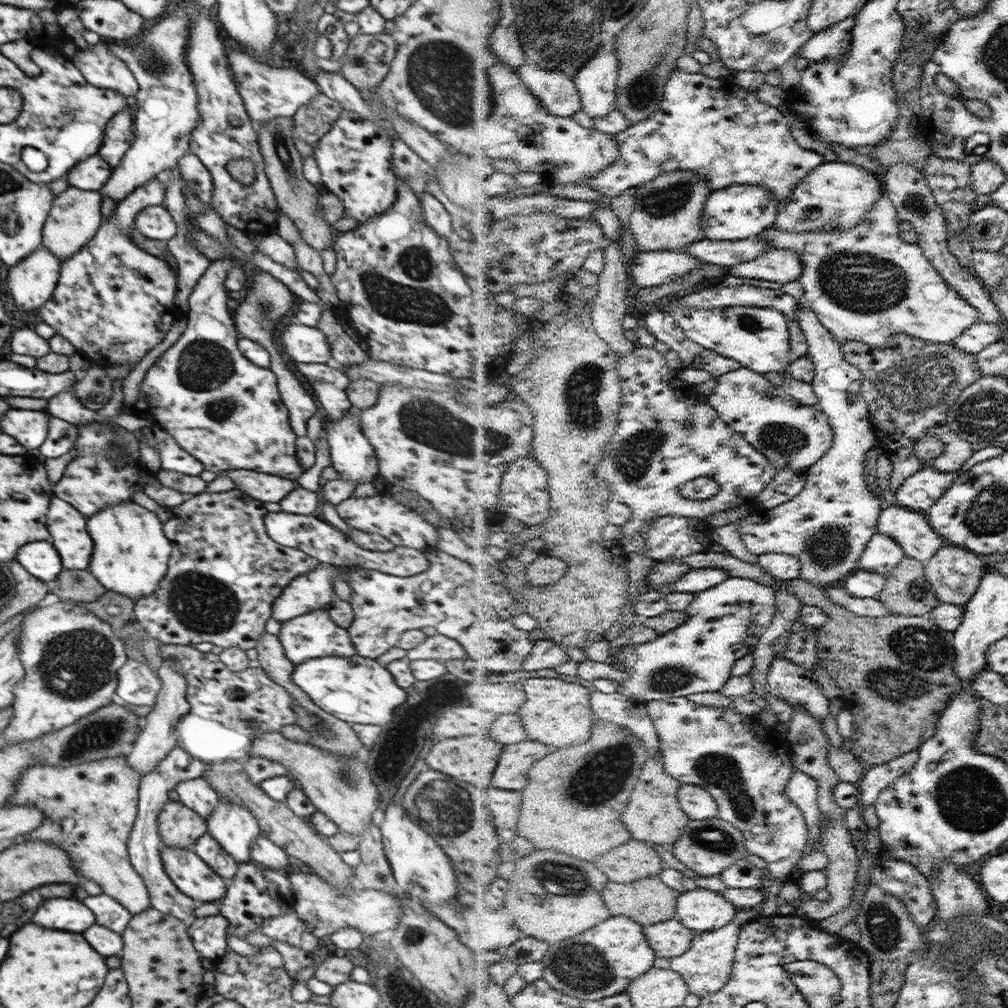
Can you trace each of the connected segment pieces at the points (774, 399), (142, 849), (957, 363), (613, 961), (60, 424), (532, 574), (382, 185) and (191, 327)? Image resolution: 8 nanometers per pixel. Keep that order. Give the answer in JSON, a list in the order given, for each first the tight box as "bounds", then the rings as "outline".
[{"bounds":[709,366,835,471],"outline":[[[745,366],[742,370],[721,376],[714,392],[709,395],[709,401],[732,429],[740,432],[755,448],[764,452],[780,471],[786,468],[810,470],[834,447],[835,431],[826,412],[818,406],[798,400],[783,385],[774,384],[764,374],[750,367]]]},{"bounds":[127,746,210,922],"outline":[[[176,746],[168,752],[168,755],[162,759],[162,762],[158,763],[158,767],[154,767],[154,771],[142,775],[139,784],[137,816],[127,842],[130,862],[147,886],[151,908],[172,916],[174,919],[188,922],[195,917],[195,910],[202,902],[197,902],[182,894],[179,888],[172,882],[172,879],[166,874],[160,856],[160,849],[162,849],[163,844],[158,832],[157,820],[162,807],[170,801],[167,798],[167,792],[174,790],[176,785],[183,780],[202,777],[202,774],[208,768],[210,768],[210,765],[202,762],[200,759],[195,759],[188,752]]]},{"bounds":[843,334,983,494],"outline":[[[898,334],[886,346],[890,348],[872,348],[866,342],[852,340],[843,349],[846,360],[865,373],[862,393],[870,404],[878,442],[893,462],[891,491],[897,494],[910,477],[926,467],[918,459],[917,447],[918,441],[927,435],[942,442],[942,455],[934,460],[932,466],[944,473],[958,471],[981,450],[981,444],[971,444],[949,428],[948,414],[962,391],[981,379],[983,374],[977,355],[962,352],[954,343],[930,344],[910,334]]]},{"bounds":[542,915,658,1000],"outline":[[[614,915],[582,936],[552,944],[542,962],[545,979],[554,988],[579,999],[600,1000],[628,992],[632,983],[655,968],[658,957],[642,924],[627,915]]]},{"bounds":[39,418,78,458],"outline":[[[50,418],[49,432],[46,441],[39,447],[41,454],[47,458],[58,458],[72,449],[78,439],[76,425],[58,418]]]},{"bounds":[523,553,569,586],"outline":[[[544,553],[532,565],[523,569],[528,574],[528,583],[536,586],[556,584],[560,582],[569,571],[565,559]]]},{"bounds":[312,111,398,227],"outline":[[[344,111],[334,122],[331,126],[330,130],[322,136],[317,143],[313,144],[312,148],[312,157],[316,159],[316,163],[318,163],[318,167],[320,167],[320,173],[322,173],[322,190],[323,191],[330,191],[334,193],[336,196],[340,197],[342,203],[344,203],[344,218],[346,216],[355,220],[357,227],[362,226],[368,220],[373,219],[373,216],[385,213],[392,207],[392,203],[396,201],[398,198],[398,180],[396,178],[396,174],[394,169],[392,168],[392,157],[393,157],[393,139],[389,137],[387,132],[383,127],[380,127],[378,123],[374,120],[366,119],[365,116],[362,116],[354,111]]]},{"bounds":[131,256,303,478],"outline":[[[224,256],[222,259],[212,261],[209,264],[206,271],[197,281],[197,284],[191,292],[188,304],[189,312],[186,314],[187,326],[181,337],[169,347],[162,355],[152,364],[145,375],[145,379],[140,384],[140,391],[138,399],[131,406],[133,408],[133,414],[142,419],[153,421],[155,425],[162,428],[165,432],[168,432],[172,439],[191,456],[194,456],[203,466],[206,466],[206,470],[210,472],[220,472],[220,470],[236,470],[236,468],[246,468],[246,470],[256,470],[256,472],[264,472],[264,474],[276,474],[276,476],[282,476],[282,478],[298,478],[302,474],[303,469],[298,463],[296,456],[296,439],[293,429],[290,427],[289,412],[284,403],[281,401],[281,396],[277,387],[277,378],[274,372],[266,367],[259,367],[252,361],[248,360],[237,347],[239,334],[235,327],[233,320],[233,314],[228,308],[228,290],[224,282],[226,282],[226,276],[228,272],[236,268],[236,258],[231,256]]]}]

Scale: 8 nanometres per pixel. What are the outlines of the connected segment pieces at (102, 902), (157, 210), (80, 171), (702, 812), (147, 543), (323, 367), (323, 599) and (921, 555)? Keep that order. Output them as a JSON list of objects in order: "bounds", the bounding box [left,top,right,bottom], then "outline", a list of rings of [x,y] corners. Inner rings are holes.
[{"bounds":[83,893,133,935],"outline":[[[102,893],[98,896],[88,896],[83,901],[96,916],[96,924],[106,926],[111,932],[122,935],[133,915],[122,907],[118,901]]]},{"bounds":[133,205,178,241],"outline":[[[152,205],[140,210],[133,226],[142,236],[156,241],[168,241],[176,236],[178,230],[165,205]]]},{"bounds":[66,155,113,191],"outline":[[[92,155],[71,168],[66,179],[70,185],[82,190],[99,191],[110,178],[112,171],[113,169],[104,159]]]},{"bounds":[681,784,721,820],"outline":[[[684,784],[681,790],[681,803],[692,820],[713,819],[721,814],[717,797],[707,788],[696,784]]]},{"bounds":[86,502,173,602],"outline":[[[134,502],[106,506],[88,518],[86,528],[88,528],[93,540],[94,554],[92,554],[89,563],[91,574],[98,579],[104,588],[116,592],[116,594],[122,594],[135,602],[142,596],[152,594],[160,586],[161,580],[166,576],[173,544],[165,535],[164,524],[160,522],[155,512]]]},{"bounds":[294,363,352,421],"outline":[[[295,363],[294,372],[302,376],[304,384],[308,384],[308,388],[314,392],[323,410],[326,410],[328,421],[339,420],[352,408],[346,394],[351,379],[344,370],[327,363]]]},{"bounds":[271,564,345,622],"outline":[[[321,564],[312,572],[293,578],[284,588],[282,594],[273,602],[271,616],[276,621],[282,622],[313,610],[328,608],[328,602],[332,602],[332,596],[335,593],[334,580],[341,575],[345,575],[344,568],[338,568],[335,565],[328,565],[327,568],[324,568]]]},{"bounds":[879,505,946,566],"outline":[[[899,505],[887,507],[882,512],[879,532],[892,535],[905,548],[907,557],[917,559],[923,566],[929,564],[930,560],[937,555],[946,543],[929,523],[928,516],[925,512]]]}]

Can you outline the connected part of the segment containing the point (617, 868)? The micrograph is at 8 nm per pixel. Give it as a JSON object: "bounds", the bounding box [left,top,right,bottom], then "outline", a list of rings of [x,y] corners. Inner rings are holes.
{"bounds":[598,838,665,884],"outline":[[[636,838],[614,852],[600,856],[598,866],[608,874],[610,880],[624,884],[656,877],[665,869],[662,856],[654,845]]]}

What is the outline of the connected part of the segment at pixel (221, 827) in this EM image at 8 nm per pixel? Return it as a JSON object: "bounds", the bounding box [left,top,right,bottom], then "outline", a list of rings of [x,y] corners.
{"bounds":[205,795,261,864],"outline":[[[226,795],[219,798],[218,807],[205,818],[207,832],[238,864],[252,862],[250,847],[261,834],[256,817],[240,803],[232,803]]]}

